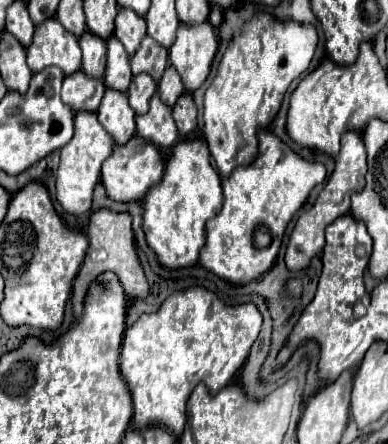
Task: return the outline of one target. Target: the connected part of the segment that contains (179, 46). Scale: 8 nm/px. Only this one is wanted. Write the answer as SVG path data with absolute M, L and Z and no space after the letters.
M209 22L199 26L181 24L169 48L169 60L183 78L187 92L195 92L207 78L217 52L217 34Z

